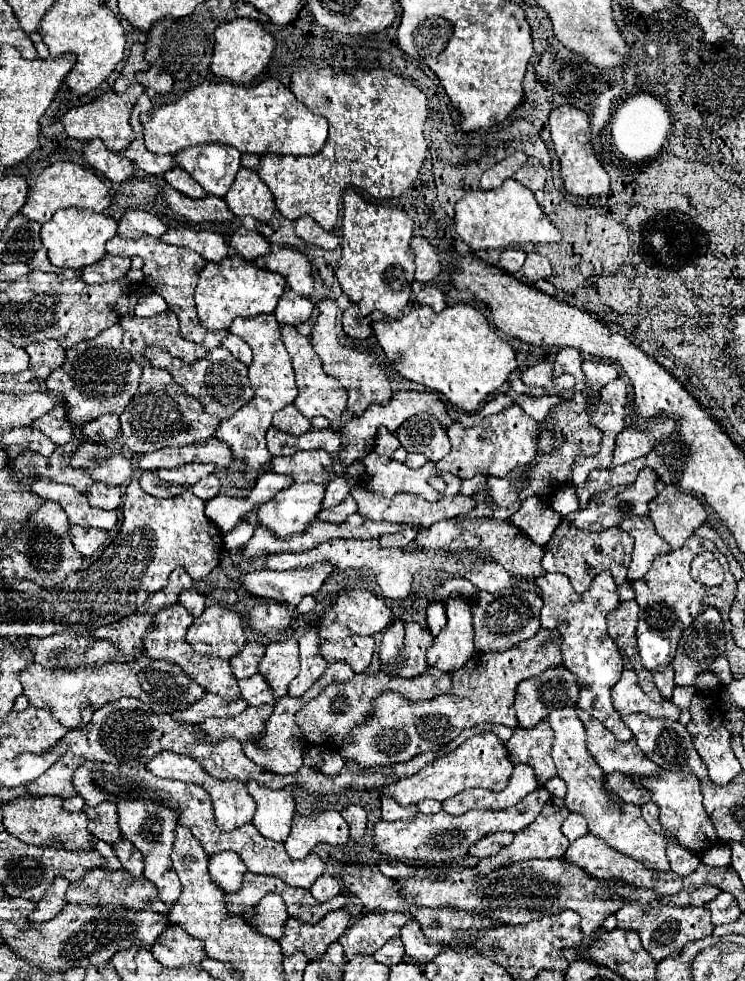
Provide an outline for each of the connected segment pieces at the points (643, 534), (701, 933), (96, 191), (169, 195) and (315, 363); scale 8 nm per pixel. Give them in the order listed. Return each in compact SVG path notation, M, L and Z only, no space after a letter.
M647 515L637 517L637 519L625 519L619 523L619 527L635 539L635 551L633 551L633 561L627 571L627 581L641 579L649 571L657 555L671 551L671 547L655 533L653 521Z
M629 903L623 905L617 913L617 927L637 931L641 937L641 943L645 951L653 957L653 961L669 959L669 955L679 955L689 941L697 941L703 937L713 935L713 923L707 907L655 907L651 905L641 905L641 903Z
M59 161L49 165L39 177L35 187L29 191L25 205L21 207L21 213L25 217L29 217L31 221L37 223L47 223L55 211L59 209L67 209L67 207L79 207L79 209L91 209L101 213L103 209L107 209L111 205L113 197L107 189L107 185L91 171L85 169L77 163L67 163L67 161Z
M163 185L163 199L167 203L167 207L173 213L191 217L191 221L229 221L235 215L229 211L229 207L225 205L223 199L207 195L203 199L189 199L187 195L181 195L179 191L175 191L173 187Z
M281 325L281 335L283 335L283 343L291 355L291 363L293 363L293 371L297 373L297 387L299 387L299 395L295 399L297 409L307 417L313 419L317 415L327 417L329 421L335 421L337 417L343 415L343 411L347 409L347 395L345 389L339 385L339 381L335 381L331 375L327 375L321 367L321 359L319 355L313 351L313 345L309 341L309 337L303 337L295 331L293 325Z

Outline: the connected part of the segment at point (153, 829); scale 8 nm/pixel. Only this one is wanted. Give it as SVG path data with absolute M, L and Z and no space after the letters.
M135 799L135 801L121 801L117 803L117 815L119 815L119 829L121 835L131 841L145 857L145 871L143 875L157 885L159 897L163 903L175 903L181 895L181 881L177 879L177 873L171 865L171 845L175 839L175 827L177 827L177 813L165 805L157 805L151 801Z

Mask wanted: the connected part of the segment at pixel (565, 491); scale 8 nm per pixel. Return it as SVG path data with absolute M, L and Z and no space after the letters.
M561 487L555 497L553 497L553 503L551 503L553 511L557 511L559 515L569 515L573 511L579 509L579 499L577 499L577 493L575 493L575 487Z

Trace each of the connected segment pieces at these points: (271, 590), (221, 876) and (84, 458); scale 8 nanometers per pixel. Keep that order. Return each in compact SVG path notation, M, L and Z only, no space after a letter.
M319 561L311 567L289 571L253 571L243 575L243 587L263 599L297 605L305 595L317 593L333 569L333 563Z
M233 851L217 853L209 861L209 875L223 891L237 891L241 887L247 867L241 863L241 857Z
M83 441L79 451L71 455L73 467L81 467L93 475L93 479L105 483L105 485L123 485L125 481L131 479L131 463L119 455L119 453L109 453L107 455L107 445Z

